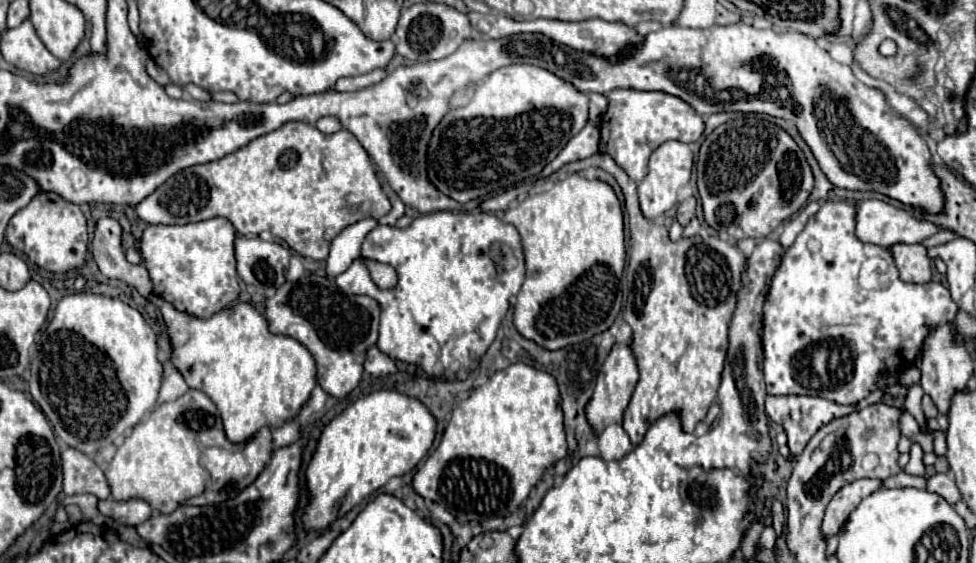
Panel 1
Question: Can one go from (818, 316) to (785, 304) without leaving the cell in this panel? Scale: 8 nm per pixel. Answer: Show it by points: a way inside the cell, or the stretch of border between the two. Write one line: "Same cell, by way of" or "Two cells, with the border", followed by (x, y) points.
Same cell, by way of (804, 308)

